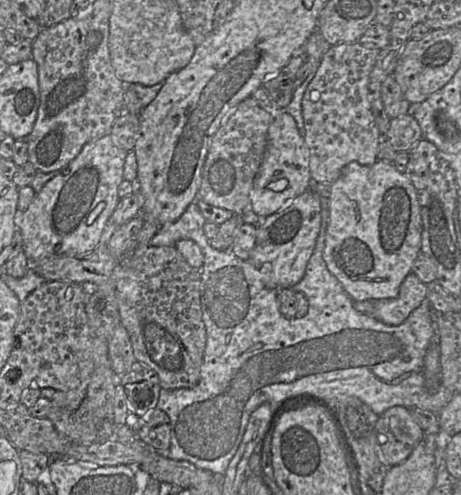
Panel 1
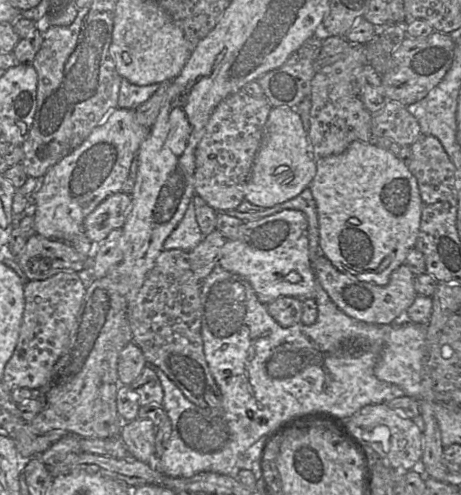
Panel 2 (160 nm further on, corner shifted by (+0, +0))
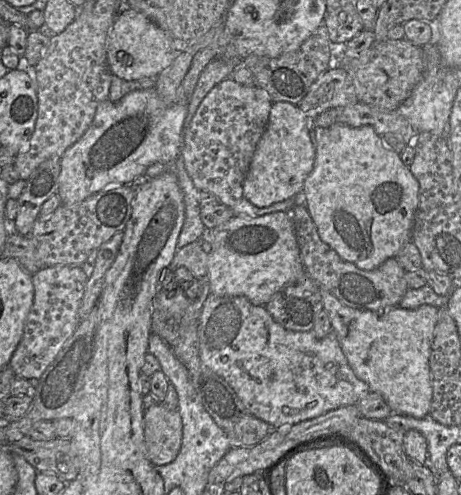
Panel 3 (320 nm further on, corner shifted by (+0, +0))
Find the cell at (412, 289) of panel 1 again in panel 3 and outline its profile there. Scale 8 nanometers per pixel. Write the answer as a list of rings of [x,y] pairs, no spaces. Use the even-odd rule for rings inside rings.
[[[295,204],[290,212],[294,224],[301,260],[306,274],[321,289],[337,297],[344,305],[363,311],[386,312],[399,306],[409,289],[406,271],[397,258],[388,258],[374,270],[362,270],[353,263],[344,261],[335,250],[323,242],[317,233],[316,226],[304,204]]]

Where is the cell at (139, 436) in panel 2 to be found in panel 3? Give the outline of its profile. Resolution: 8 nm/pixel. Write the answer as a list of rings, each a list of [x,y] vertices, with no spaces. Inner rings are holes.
[[[157,403],[144,411],[144,440],[154,466],[175,460],[182,444],[183,425],[179,411]]]

